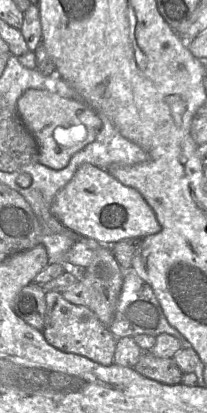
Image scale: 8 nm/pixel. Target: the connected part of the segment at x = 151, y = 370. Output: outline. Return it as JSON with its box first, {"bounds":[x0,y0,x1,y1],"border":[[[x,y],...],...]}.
{"bounds":[133,352,183,385],"border":[[[143,352],[133,369],[146,378],[166,385],[180,384],[183,372],[173,358],[159,358]]]}

